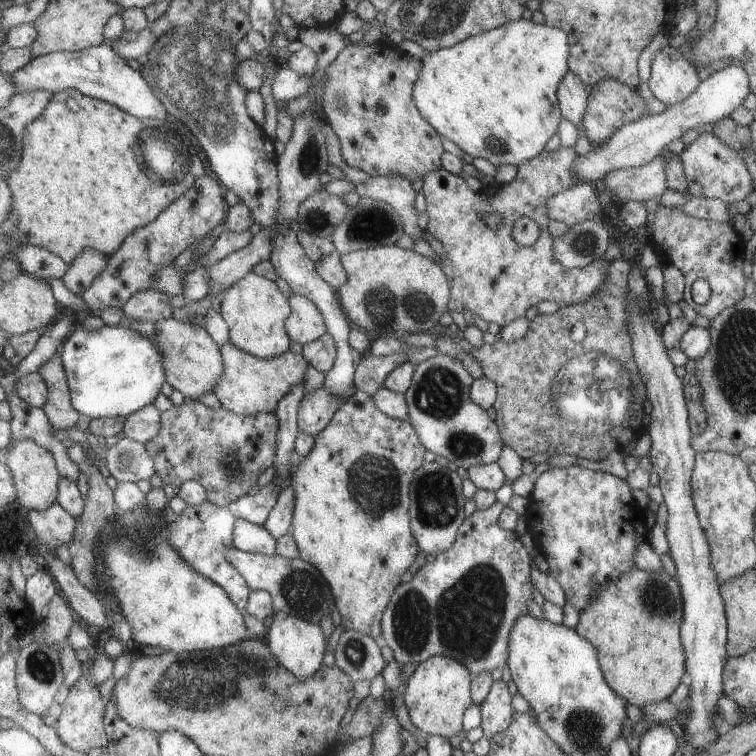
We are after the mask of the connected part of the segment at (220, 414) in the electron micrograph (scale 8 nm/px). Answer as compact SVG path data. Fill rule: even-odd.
M193 398L162 411L160 430L148 442L146 450L154 460L154 470L163 484L183 485L188 479L202 483L207 499L216 506L228 506L248 494L258 484L262 470L276 462L276 432L280 419L271 411L244 416L224 407L208 407Z

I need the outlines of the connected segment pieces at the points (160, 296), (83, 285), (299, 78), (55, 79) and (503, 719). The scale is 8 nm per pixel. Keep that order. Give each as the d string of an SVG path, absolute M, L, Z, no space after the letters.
M146 289L135 293L121 310L122 315L134 322L158 322L172 316L170 294Z
M92 248L84 249L75 261L68 266L68 270L62 274L62 282L73 294L82 294L95 277L102 274L106 268L107 255Z
M282 64L274 76L272 90L270 90L274 102L280 107L288 103L288 100L304 94L311 85L313 75L314 72L312 74L298 74L296 70Z
M108 42L84 49L82 52L56 51L33 58L26 66L12 72L10 78L16 94L38 89L56 93L70 88L119 106L122 110L128 110L130 114L136 114L138 118L166 118L166 106L158 100L140 71L128 66Z
M502 679L494 681L488 696L481 704L483 734L491 739L496 734L504 732L514 720L512 714L512 694L508 690L508 683Z

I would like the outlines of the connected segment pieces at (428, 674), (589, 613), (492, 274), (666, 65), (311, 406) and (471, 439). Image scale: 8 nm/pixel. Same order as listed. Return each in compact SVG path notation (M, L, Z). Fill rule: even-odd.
M434 655L421 662L403 691L404 704L406 704L409 717L414 726L426 736L438 734L438 736L449 739L451 736L457 735L462 730L462 714L472 704L472 700L470 700L470 682L472 682L473 677L471 671L455 658Z
M664 567L660 572L632 568L592 598L575 626L599 651L599 663L612 690L639 708L666 701L684 676L683 594L674 577Z
M560 147L553 152L543 151L518 167L512 188L510 188L510 184L504 186L495 183L494 185L483 185L479 192L476 192L466 185L466 180L462 176L450 174L444 168L426 175L422 191L427 200L428 224L425 230L442 244L442 250L445 253L443 259L454 273L450 313L464 313L467 317L478 316L484 322L496 322L498 326L503 327L516 318L525 316L528 308L536 306L544 300L550 300L550 302L556 302L558 305L566 307L590 298L592 292L596 294L602 288L604 278L608 276L609 264L606 258L600 257L586 266L564 270L564 265L558 264L558 259L554 258L554 248L550 250L546 202L550 196L580 183L580 178L574 174L574 164L576 164L578 156L574 147ZM492 212L502 218L502 225L498 230L492 230L481 218ZM522 216L532 218L540 228L540 240L531 246L519 245L512 238L514 222Z
M666 44L651 63L648 86L666 109L680 104L702 84L697 66L684 58L680 48Z
M352 384L352 388L342 396L334 396L332 390L328 390L326 386L306 392L298 409L299 432L312 437L320 434L327 424L330 424L338 408L356 392L358 392L356 384Z
M439 353L415 366L410 388L404 394L408 421L418 431L424 446L458 468L496 463L502 446L505 446L496 422L484 408L472 402L470 392L474 382L462 361Z

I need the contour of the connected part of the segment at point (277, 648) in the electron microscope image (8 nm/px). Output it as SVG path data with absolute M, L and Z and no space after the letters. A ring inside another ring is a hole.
M274 612L272 625L264 636L268 648L272 650L272 656L284 670L288 670L298 682L304 682L306 678L314 674L322 667L324 658L324 636L320 630L320 624L308 622L304 618L296 618L296 614L286 612Z

